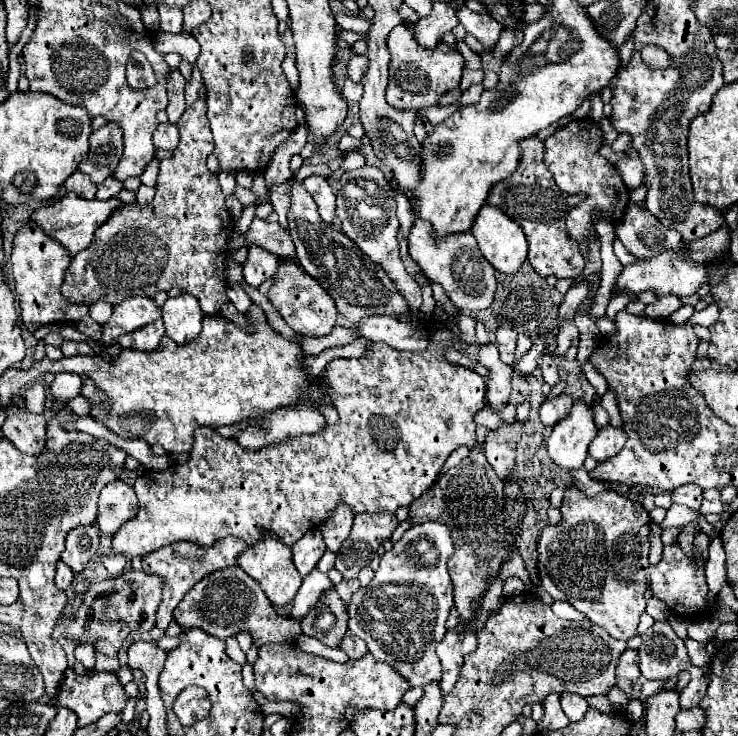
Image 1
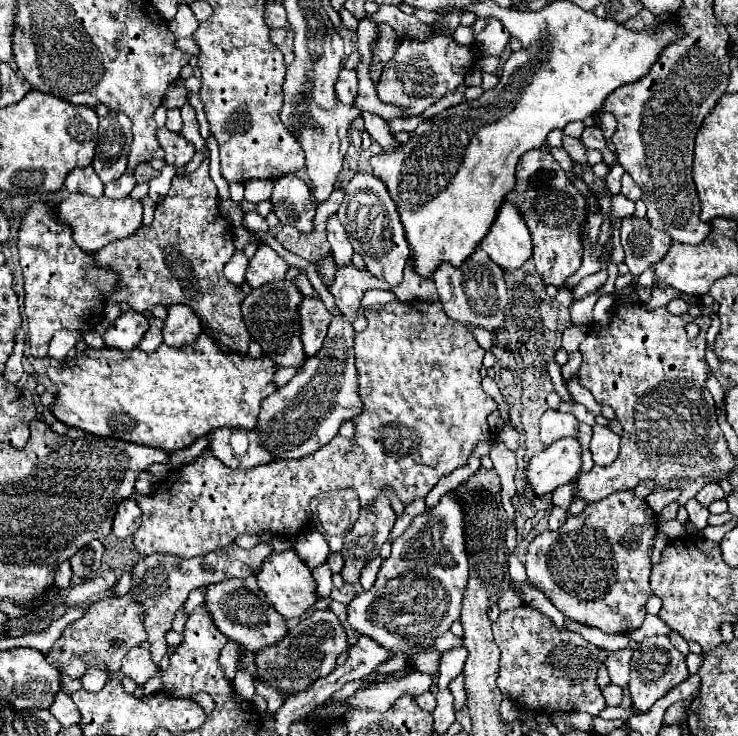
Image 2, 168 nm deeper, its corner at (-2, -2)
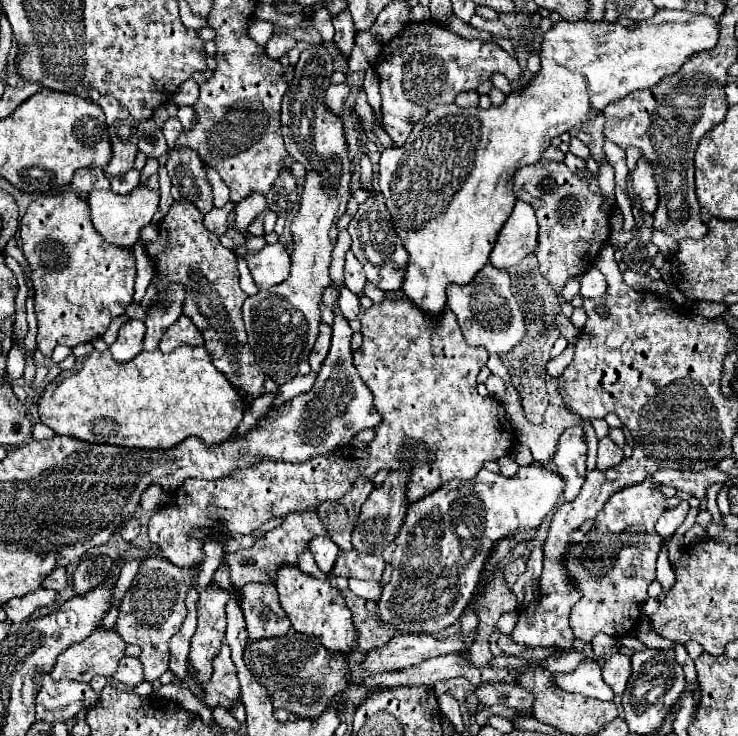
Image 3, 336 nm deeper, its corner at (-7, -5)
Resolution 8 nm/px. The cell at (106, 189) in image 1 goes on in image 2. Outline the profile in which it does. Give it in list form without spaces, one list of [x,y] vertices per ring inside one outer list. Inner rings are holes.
[[[123,174],[119,180],[115,180],[115,182],[105,186],[105,194],[103,196],[105,198],[113,198],[113,200],[127,198],[129,192],[133,190],[133,186],[135,186],[135,178],[129,176],[129,174]]]

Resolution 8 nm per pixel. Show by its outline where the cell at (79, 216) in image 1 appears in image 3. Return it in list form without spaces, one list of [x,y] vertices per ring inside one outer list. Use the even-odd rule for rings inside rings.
[[[136,187],[128,195],[116,195],[112,191],[92,191],[88,197],[88,205],[92,211],[92,223],[102,237],[120,247],[134,247],[138,243],[138,233],[142,227],[146,227],[154,213],[158,211],[158,201],[160,201],[160,191],[148,189],[148,187]]]

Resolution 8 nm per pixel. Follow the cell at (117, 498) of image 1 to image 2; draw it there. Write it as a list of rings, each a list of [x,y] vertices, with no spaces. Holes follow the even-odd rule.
[[[123,498],[117,506],[115,518],[113,518],[113,534],[117,538],[127,538],[137,532],[137,526],[141,524],[141,510],[135,504],[133,498]]]

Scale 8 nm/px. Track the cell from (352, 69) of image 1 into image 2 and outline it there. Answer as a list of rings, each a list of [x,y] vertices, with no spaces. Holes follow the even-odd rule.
[[[343,68],[341,74],[339,74],[335,90],[337,90],[337,96],[341,98],[341,102],[353,104],[353,98],[357,94],[357,70]]]

